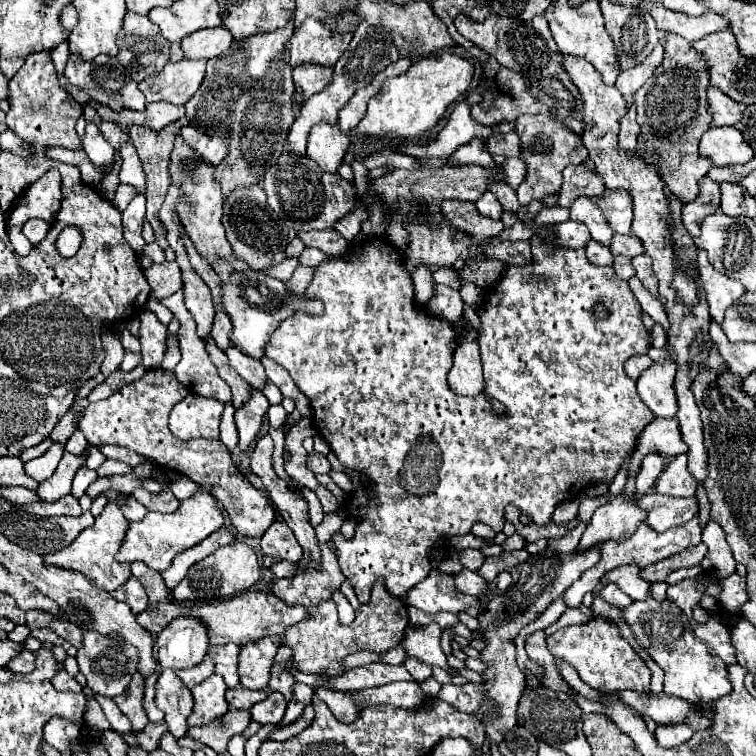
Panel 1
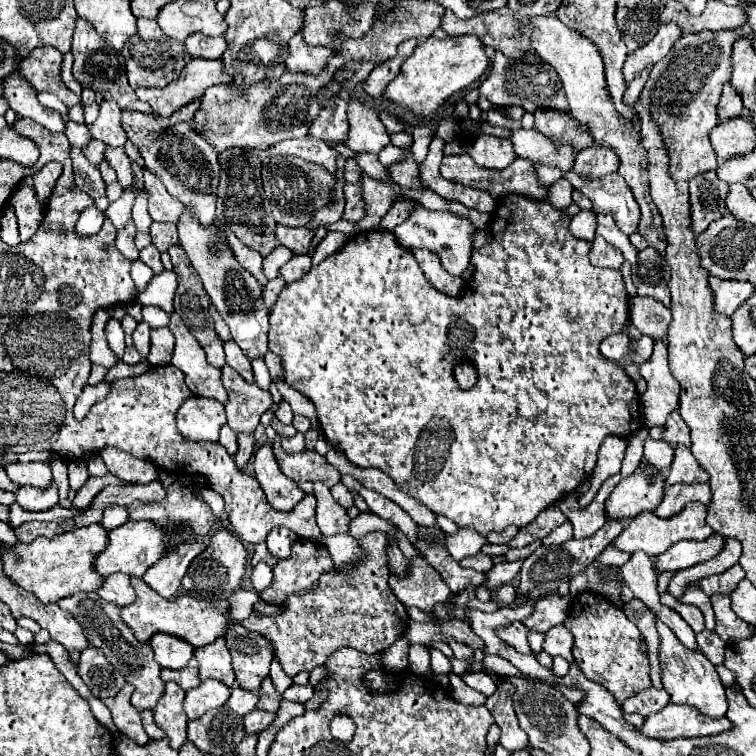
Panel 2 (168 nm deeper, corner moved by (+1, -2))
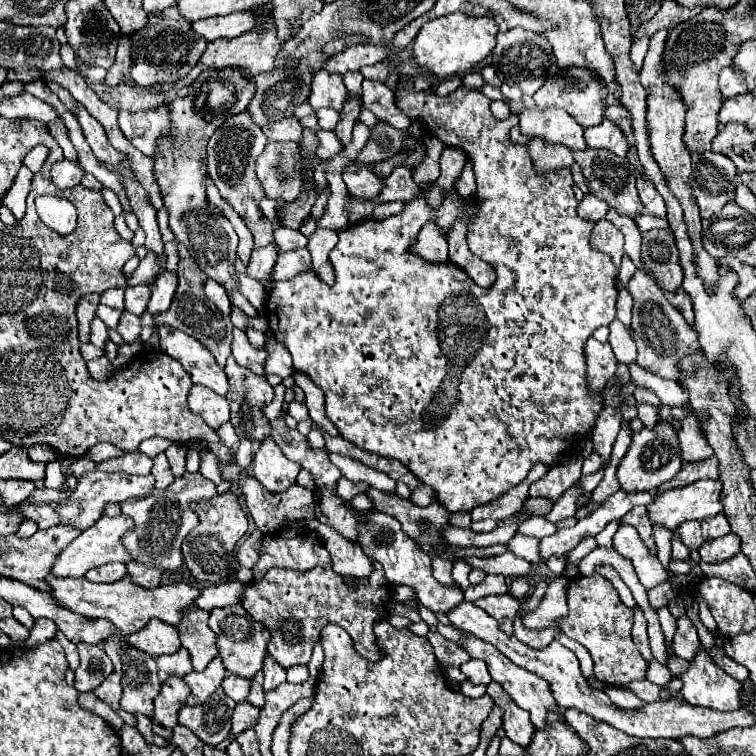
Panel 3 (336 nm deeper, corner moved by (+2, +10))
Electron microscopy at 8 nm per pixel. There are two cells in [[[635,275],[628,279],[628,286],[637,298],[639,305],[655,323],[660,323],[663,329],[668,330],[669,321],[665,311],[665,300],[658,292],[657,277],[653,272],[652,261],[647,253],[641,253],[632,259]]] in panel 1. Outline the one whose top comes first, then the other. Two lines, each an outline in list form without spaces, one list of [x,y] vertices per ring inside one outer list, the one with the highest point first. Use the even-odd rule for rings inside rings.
[[[641,253],[632,259],[632,266],[635,269],[635,276],[641,281],[645,290],[648,290],[654,298],[658,298],[661,303],[665,303],[664,298],[658,292],[657,277],[653,272],[652,261],[647,253]]]
[[[635,275],[628,279],[628,286],[633,292],[634,298],[637,298],[639,305],[644,309],[644,314],[648,314],[655,323],[660,323],[663,329],[668,330],[669,321],[664,303],[661,303],[658,298],[654,298],[648,290],[645,290]]]

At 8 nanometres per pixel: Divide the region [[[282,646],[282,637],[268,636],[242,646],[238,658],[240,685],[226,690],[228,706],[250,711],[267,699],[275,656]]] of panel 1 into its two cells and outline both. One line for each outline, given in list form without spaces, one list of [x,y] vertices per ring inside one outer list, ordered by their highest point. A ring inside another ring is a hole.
[[[268,636],[242,646],[238,658],[240,685],[248,690],[267,690],[282,637]]]
[[[238,685],[236,688],[228,688],[226,690],[226,700],[228,706],[238,710],[250,711],[253,706],[256,706],[262,700],[267,699],[267,690],[248,690],[243,685]]]

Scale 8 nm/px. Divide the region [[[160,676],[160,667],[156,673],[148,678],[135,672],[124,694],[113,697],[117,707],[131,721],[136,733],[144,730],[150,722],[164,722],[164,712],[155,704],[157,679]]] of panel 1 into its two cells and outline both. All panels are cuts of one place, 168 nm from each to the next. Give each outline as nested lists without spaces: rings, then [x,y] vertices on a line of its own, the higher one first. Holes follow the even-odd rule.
[[[156,667],[156,673],[144,678],[144,698],[143,708],[145,709],[146,718],[153,723],[164,722],[164,712],[155,704],[155,693],[157,679],[160,676],[160,667]]]
[[[135,672],[131,682],[124,694],[113,697],[117,707],[131,721],[131,726],[136,733],[144,730],[150,721],[146,718],[145,709],[143,708],[144,698],[144,677],[141,673]]]

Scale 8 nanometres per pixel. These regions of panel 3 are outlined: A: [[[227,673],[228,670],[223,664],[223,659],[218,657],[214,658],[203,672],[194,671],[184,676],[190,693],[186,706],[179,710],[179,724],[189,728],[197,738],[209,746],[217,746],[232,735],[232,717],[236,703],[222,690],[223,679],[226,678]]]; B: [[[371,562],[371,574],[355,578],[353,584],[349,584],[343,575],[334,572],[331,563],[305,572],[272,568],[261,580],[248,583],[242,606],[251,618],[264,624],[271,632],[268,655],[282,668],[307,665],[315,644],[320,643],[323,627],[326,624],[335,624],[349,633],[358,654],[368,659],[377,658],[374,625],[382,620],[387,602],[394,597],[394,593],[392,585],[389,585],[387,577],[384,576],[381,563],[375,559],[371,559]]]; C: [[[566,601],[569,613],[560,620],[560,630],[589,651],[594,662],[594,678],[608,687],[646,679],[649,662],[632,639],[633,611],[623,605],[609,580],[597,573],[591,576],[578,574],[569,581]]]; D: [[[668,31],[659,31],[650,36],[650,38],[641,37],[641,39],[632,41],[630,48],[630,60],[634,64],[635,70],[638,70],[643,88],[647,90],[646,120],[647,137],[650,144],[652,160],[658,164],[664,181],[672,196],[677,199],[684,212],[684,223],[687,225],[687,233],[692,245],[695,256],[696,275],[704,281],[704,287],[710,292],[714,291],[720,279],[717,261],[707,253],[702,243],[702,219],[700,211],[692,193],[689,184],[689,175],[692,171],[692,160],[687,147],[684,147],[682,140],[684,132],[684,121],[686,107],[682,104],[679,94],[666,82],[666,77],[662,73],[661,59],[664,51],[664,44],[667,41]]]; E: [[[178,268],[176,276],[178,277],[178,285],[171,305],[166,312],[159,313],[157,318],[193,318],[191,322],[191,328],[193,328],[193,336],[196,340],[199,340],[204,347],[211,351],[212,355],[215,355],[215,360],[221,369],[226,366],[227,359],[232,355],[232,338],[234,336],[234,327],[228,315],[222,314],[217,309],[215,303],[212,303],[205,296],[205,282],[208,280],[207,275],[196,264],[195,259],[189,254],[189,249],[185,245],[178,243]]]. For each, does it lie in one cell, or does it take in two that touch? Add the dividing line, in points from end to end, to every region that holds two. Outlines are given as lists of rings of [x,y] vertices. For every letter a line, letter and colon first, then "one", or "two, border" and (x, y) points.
A: two, border (221, 687), (218, 687), (202, 703), (186, 705)
B: one
C: one
D: two, border (650, 38), (644, 55), (639, 71)
E: one

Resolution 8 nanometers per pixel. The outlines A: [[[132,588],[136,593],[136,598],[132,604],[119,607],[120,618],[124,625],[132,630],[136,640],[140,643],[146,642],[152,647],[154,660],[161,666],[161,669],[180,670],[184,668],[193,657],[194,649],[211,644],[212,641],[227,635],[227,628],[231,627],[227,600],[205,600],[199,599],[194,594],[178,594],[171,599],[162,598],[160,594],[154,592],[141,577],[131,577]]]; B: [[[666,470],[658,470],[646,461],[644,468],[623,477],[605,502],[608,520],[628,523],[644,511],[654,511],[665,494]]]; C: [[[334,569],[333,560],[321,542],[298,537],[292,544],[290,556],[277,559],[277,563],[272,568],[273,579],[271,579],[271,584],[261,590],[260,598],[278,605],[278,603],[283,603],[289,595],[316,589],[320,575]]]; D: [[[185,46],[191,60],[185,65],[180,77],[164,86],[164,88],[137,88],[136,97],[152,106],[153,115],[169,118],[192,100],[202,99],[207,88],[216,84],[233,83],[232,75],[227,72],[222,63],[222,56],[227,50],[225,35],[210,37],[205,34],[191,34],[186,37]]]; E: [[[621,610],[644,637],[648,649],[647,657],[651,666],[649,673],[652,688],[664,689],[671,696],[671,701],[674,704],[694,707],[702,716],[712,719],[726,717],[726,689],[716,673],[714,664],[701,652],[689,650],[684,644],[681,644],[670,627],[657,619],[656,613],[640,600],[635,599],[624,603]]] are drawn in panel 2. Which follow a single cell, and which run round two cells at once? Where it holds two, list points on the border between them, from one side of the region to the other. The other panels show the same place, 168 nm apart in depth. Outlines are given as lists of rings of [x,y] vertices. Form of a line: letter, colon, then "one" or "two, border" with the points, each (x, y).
A: two, border (147, 642), (157, 631), (160, 631), (183, 639), (194, 648)
B: one
C: one
D: two, border (191, 57), (206, 58), (220, 59)
E: two, border (657, 619), (655, 625), (660, 641), (658, 656), (663, 688)

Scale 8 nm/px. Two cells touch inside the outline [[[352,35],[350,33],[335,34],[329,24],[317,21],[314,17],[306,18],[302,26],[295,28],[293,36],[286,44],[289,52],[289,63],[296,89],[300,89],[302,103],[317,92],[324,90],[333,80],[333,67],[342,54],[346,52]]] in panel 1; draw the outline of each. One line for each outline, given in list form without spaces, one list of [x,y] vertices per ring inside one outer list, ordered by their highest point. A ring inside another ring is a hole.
[[[314,17],[306,18],[286,44],[291,68],[310,64],[331,68],[346,52],[351,40],[350,33],[335,34],[329,24]]]
[[[299,66],[292,69],[292,78],[296,89],[300,89],[302,103],[317,92],[324,90],[333,80],[333,67]]]

